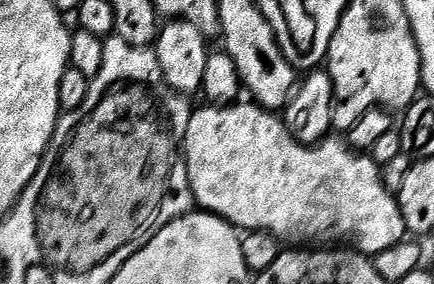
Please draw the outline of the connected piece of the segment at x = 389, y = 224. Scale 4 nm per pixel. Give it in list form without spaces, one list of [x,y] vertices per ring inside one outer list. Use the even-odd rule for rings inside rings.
[[[236,102],[226,106],[202,106],[196,107],[189,118],[189,126],[185,130],[183,139],[183,157],[187,163],[187,173],[189,174],[189,186],[194,203],[202,211],[210,212],[212,216],[219,216],[222,220],[228,220],[235,225],[236,229],[246,230],[247,232],[272,232],[279,237],[280,241],[289,243],[291,246],[346,246],[363,255],[375,257],[381,250],[389,250],[389,246],[397,246],[404,243],[408,235],[405,226],[405,218],[399,209],[397,196],[386,188],[382,180],[380,165],[371,159],[370,155],[356,152],[350,144],[342,139],[333,140],[326,138],[314,147],[302,144],[289,132],[284,121],[280,119],[274,111],[259,107],[254,102]]]

